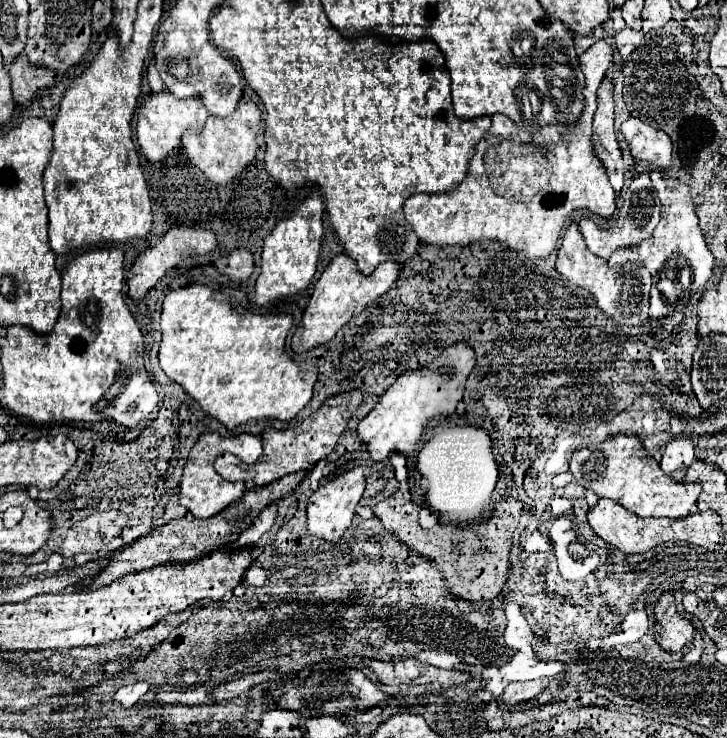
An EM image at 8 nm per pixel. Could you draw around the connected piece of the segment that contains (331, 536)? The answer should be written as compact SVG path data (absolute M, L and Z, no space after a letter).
M360 466L352 468L350 472L344 472L336 480L318 488L308 500L308 510L306 510L308 532L326 542L338 542L346 532L346 528L350 528L354 518L354 508L358 506L362 494L364 494L364 470Z

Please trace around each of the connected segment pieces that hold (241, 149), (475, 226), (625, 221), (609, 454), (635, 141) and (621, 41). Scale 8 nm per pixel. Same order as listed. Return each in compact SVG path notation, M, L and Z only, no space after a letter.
M240 100L234 116L230 118L216 118L208 116L206 126L200 134L186 132L182 136L182 148L186 148L188 162L196 166L212 184L224 186L238 178L246 166L250 166L258 156L258 134L262 132L262 110L252 100Z
M600 38L584 54L580 54L580 68L586 76L586 90L584 90L586 106L580 122L572 128L562 128L554 124L554 126L538 128L536 132L528 132L528 130L520 130L508 116L494 114L488 134L484 136L484 140L476 144L476 154L470 160L466 180L454 192L414 194L404 202L406 220L412 224L420 242L428 246L444 248L444 246L468 246L486 238L486 240L496 240L500 244L506 244L514 252L530 260L540 260L552 254L562 234L562 226L570 222L570 216L574 212L588 210L608 220L616 208L614 202L616 194L608 182L604 168L600 166L600 160L592 152L590 134L592 134L592 116L596 110L596 90L610 62L612 62L612 46L604 38Z
M640 174L638 178L634 178L628 186L628 190L624 192L624 198L622 198L622 206L616 214L616 218L610 222L610 228L602 228L600 224L596 224L594 220L590 218L582 218L580 220L580 232L584 236L584 242L588 246L588 250L602 258L602 260L608 260L612 256L612 252L620 250L620 248L626 248L626 246L632 246L632 244L640 244L642 240L646 240L648 236L652 236L656 224L660 220L660 200L658 200L658 194L656 190L652 188L652 182L648 178L648 174Z
M620 434L576 450L570 460L570 472L582 488L592 490L600 498L610 498L622 504L636 516L666 516L680 520L690 514L700 494L698 484L682 484L664 474L660 464L646 454L636 436Z
M628 118L620 128L624 140L636 162L652 164L660 170L670 168L672 164L672 140L666 132L644 124L638 118Z
M624 28L622 32L614 34L614 40L616 40L616 46L620 50L620 56L622 58L628 58L632 54L634 48L638 48L644 40L644 34L642 32L634 32L630 28Z

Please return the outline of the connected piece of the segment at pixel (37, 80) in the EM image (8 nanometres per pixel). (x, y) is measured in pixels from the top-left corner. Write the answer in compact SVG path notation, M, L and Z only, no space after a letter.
M20 56L10 66L10 78L12 78L12 96L18 106L26 106L32 102L32 98L44 90L50 88L56 80L56 74L46 68L34 68L30 66L26 56Z

